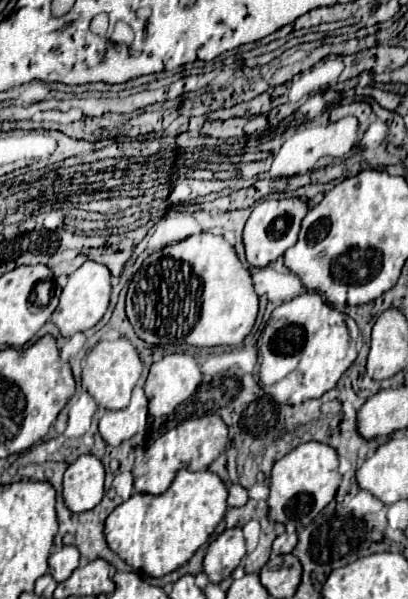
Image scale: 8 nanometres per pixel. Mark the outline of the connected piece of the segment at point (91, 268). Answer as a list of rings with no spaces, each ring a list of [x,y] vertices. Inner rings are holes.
[[[85,261],[73,275],[69,275],[67,285],[63,287],[63,293],[59,297],[59,305],[51,315],[51,321],[59,327],[63,337],[71,337],[79,331],[91,329],[107,311],[109,295],[111,295],[111,273],[105,265],[95,261]]]

